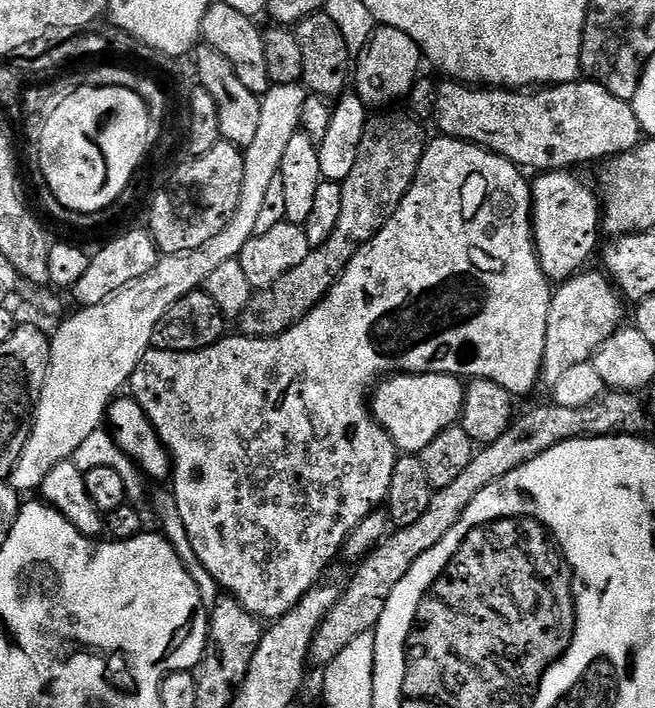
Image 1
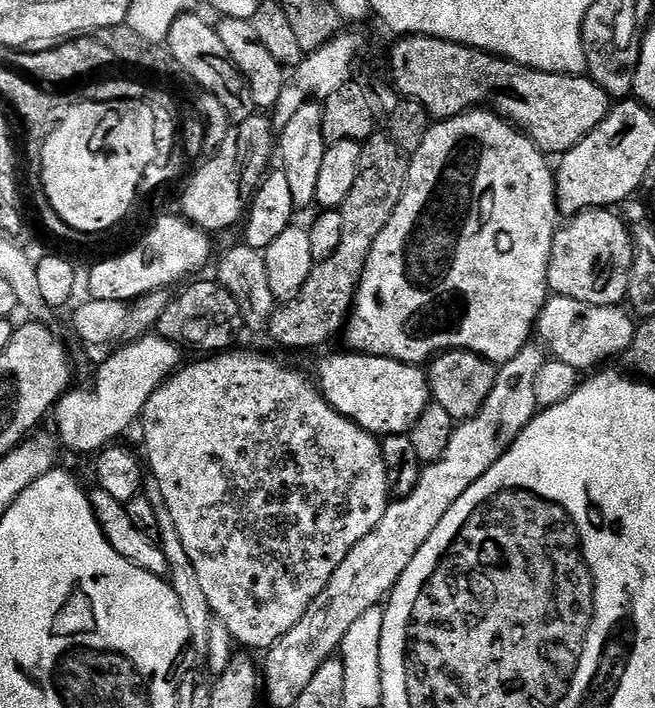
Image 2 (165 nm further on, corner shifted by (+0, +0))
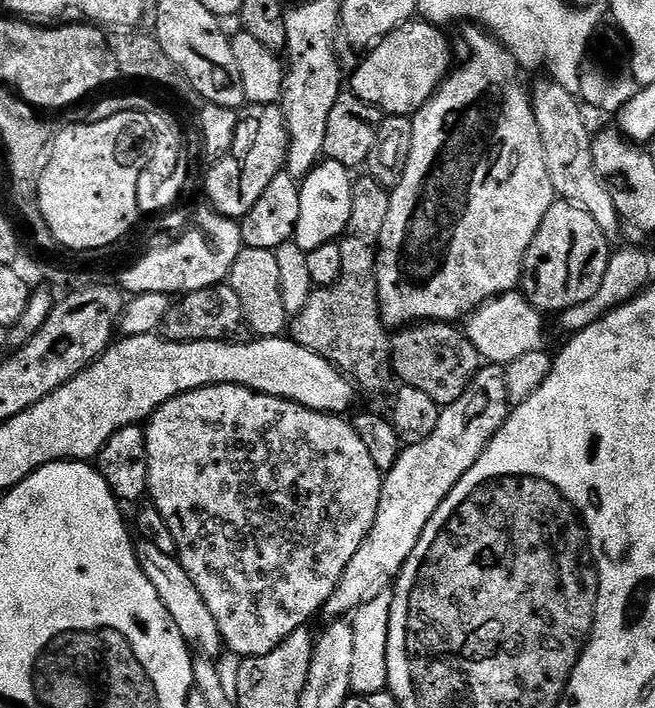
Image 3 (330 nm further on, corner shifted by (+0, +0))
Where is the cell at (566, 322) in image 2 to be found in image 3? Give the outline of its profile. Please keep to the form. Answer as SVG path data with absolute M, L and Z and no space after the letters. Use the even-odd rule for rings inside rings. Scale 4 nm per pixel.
M519 291L504 292L480 305L466 320L470 342L487 363L507 366L522 354L539 352L544 345L545 313L539 312ZM468 324L468 325L467 325Z

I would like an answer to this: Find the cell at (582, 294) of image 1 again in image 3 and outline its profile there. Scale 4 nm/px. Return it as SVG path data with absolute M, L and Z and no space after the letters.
M485 363L462 398L441 407L434 434L422 442L407 445L398 462L394 462L394 470L384 476L374 526L362 546L358 546L354 558L350 558L350 566L346 566L334 594L324 603L325 617L347 617L395 585L396 577L406 566L410 554L414 554L414 546L418 546L418 538L422 538L422 530L426 530L434 510L438 510L450 490L458 486L462 474L478 462L509 415L504 368Z

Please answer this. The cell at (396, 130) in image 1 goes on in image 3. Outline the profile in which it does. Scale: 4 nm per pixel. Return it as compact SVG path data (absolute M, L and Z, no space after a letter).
M361 175L352 185L352 205L350 206L350 222L347 235L339 241L342 250L342 274L329 288L313 287L309 301L297 316L291 317L290 336L297 340L306 350L326 358L340 372L344 373L361 393L384 392L388 383L393 383L392 371L392 336L384 319L380 317L378 302L378 282L376 281L376 259L380 253L382 226L386 222L386 214L392 201L389 189L382 187L373 176Z

